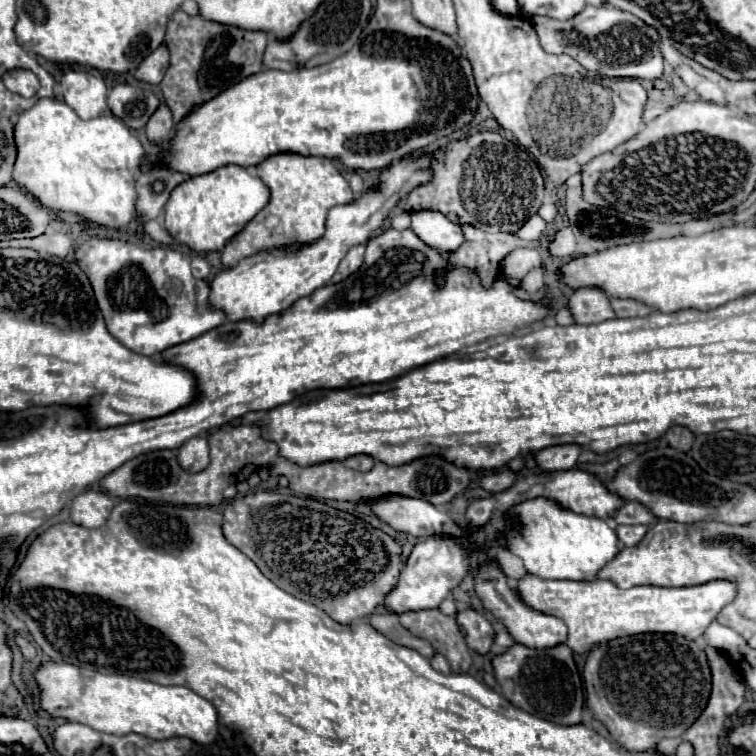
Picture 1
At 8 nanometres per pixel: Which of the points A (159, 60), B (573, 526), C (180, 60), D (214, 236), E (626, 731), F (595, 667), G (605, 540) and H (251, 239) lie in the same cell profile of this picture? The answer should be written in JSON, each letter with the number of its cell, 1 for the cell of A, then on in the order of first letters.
{"A":1,"B":2,"C":3,"D":4,"E":5,"F":5,"G":2,"H":6}

